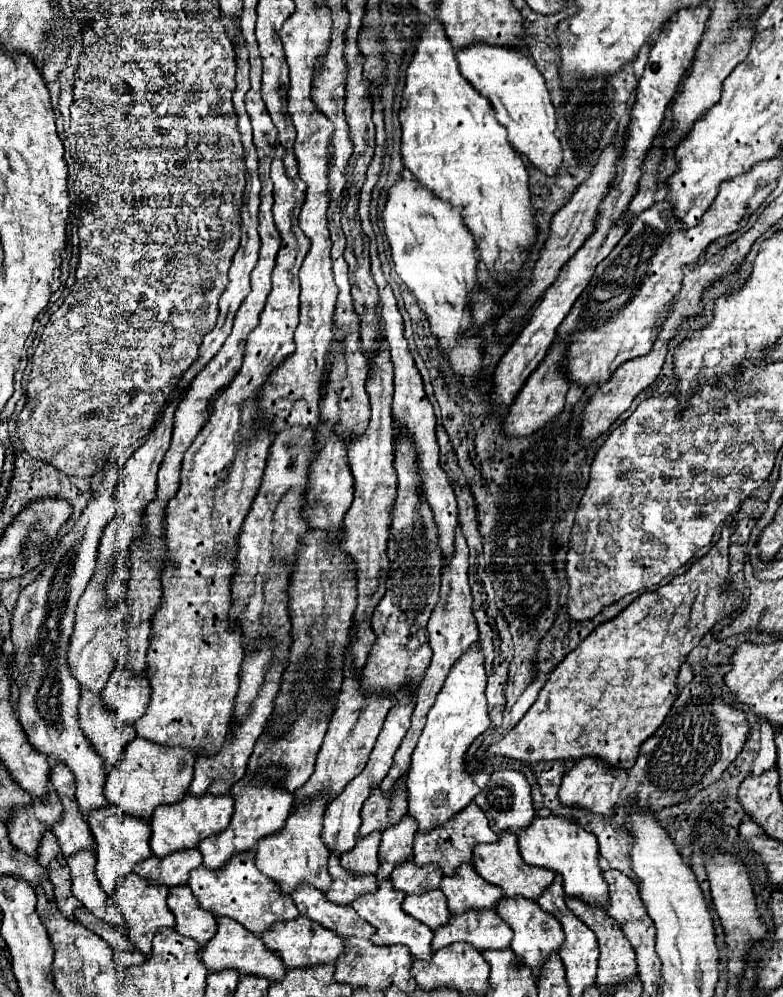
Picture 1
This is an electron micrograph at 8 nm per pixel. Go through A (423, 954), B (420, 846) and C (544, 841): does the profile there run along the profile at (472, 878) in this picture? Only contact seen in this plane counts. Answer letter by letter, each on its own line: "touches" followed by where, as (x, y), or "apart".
A: apart
B: touches (457, 869)
C: apart

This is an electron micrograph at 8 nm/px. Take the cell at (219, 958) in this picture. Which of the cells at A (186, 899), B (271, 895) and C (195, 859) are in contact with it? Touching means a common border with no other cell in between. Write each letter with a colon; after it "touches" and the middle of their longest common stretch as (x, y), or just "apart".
A: touches (213, 935)
B: touches (240, 925)
C: apart

